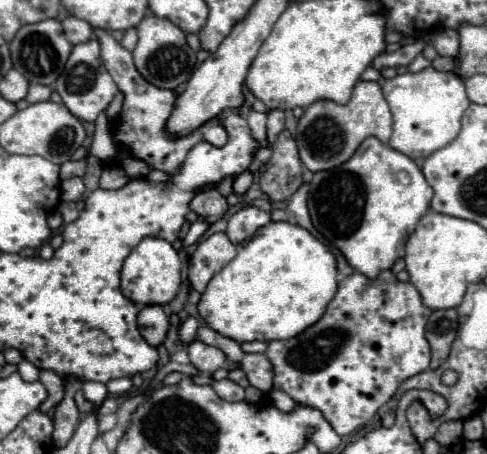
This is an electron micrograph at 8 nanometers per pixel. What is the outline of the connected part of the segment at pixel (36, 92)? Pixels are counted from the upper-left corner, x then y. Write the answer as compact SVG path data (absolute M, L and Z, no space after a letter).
M31 84L29 86L29 92L27 92L27 102L29 104L35 104L35 102L43 102L43 100L49 100L51 96L51 88L47 86L41 86L41 84Z

